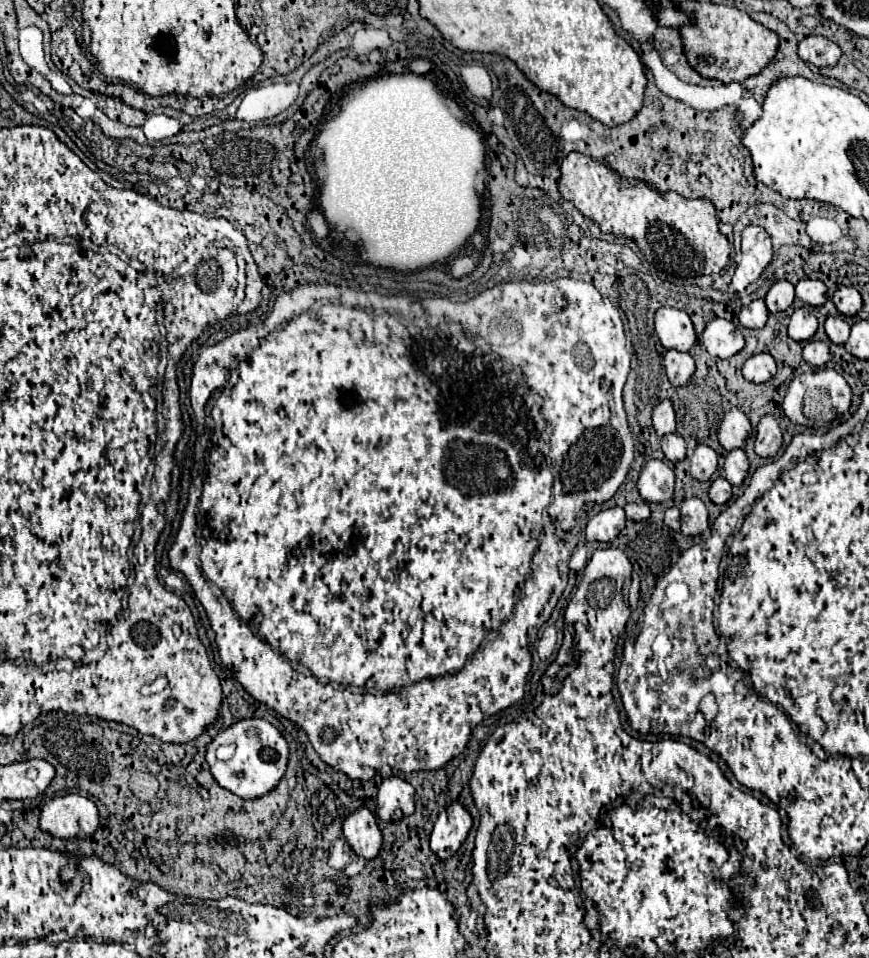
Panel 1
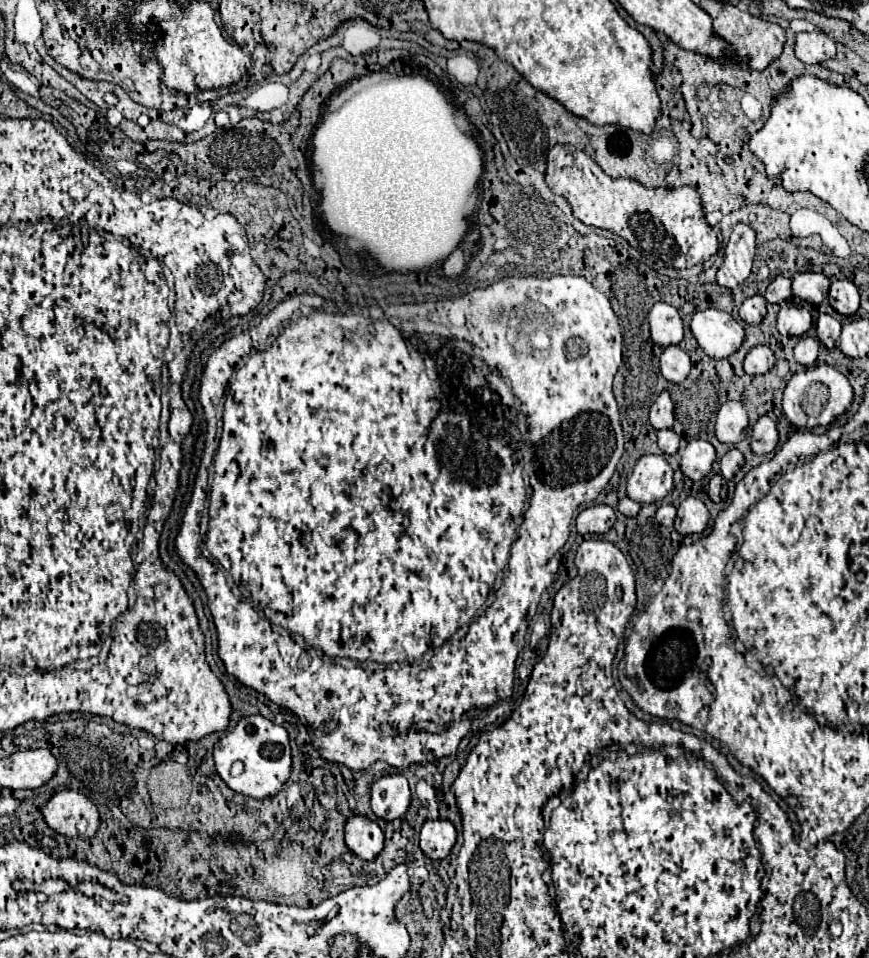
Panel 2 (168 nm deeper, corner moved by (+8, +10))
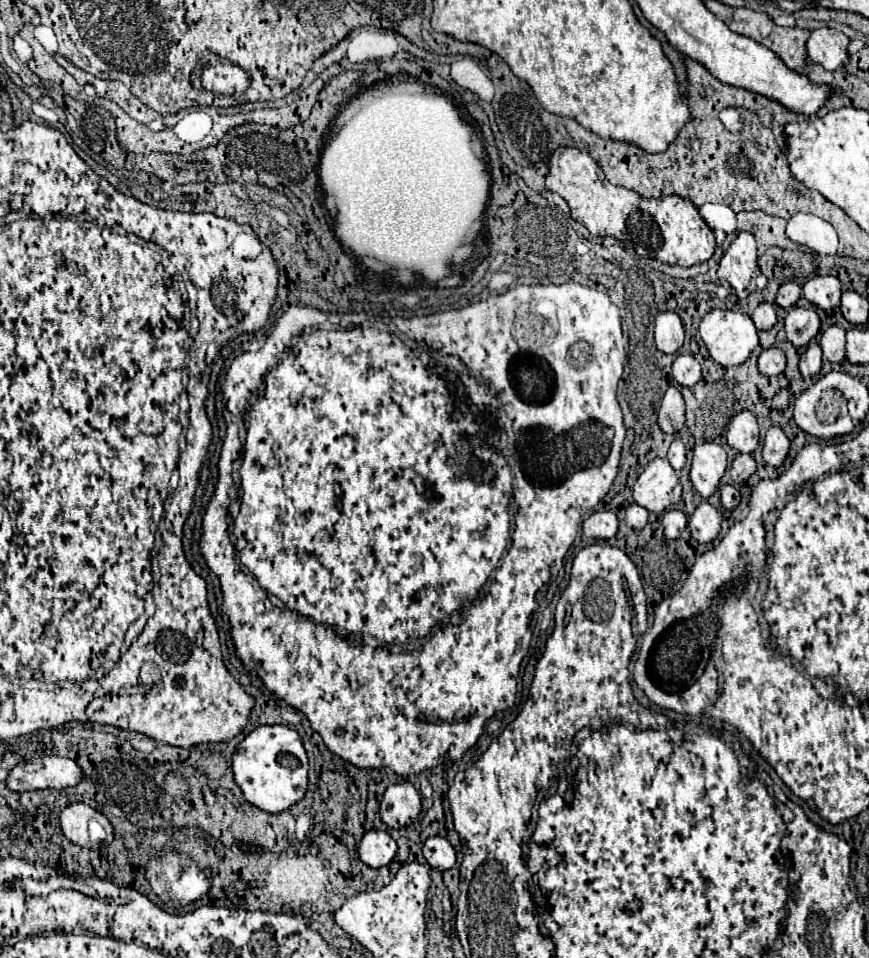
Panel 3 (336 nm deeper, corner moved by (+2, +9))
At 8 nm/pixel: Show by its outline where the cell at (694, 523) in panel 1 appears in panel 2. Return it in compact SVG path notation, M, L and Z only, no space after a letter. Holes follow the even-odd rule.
M687 497L677 507L675 529L681 535L701 533L707 527L707 521L709 521L709 511L707 511L705 503L701 499L697 499L697 497Z

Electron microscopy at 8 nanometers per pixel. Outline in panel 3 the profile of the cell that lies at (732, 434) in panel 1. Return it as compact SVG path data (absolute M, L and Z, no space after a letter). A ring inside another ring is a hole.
M743 410L731 418L727 428L727 444L739 454L753 454L759 446L759 424L749 410Z

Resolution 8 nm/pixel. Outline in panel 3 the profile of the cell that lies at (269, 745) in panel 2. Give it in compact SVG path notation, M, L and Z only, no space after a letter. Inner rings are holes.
M259 726L237 746L233 756L233 774L235 782L243 790L243 796L249 804L271 812L281 814L293 804L301 802L307 792L307 770L309 760L301 744L299 734L289 726Z

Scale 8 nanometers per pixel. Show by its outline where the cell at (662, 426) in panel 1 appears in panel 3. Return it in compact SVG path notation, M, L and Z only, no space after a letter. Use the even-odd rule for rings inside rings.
M671 386L665 392L657 414L659 414L659 428L665 434L677 434L679 430L685 428L685 400L675 386Z

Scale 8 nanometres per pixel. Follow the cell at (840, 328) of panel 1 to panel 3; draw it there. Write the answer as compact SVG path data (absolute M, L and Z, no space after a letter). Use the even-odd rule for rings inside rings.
M829 326L821 340L819 346L823 350L823 358L829 362L843 362L845 360L845 330L841 326Z

